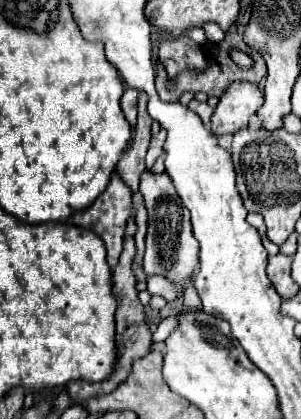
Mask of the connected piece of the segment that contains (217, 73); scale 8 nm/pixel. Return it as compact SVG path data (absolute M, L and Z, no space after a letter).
M228 33L228 35L226 35L226 39L224 39L224 41L222 41L222 43L218 45L218 49L220 49L220 51L228 51L228 53L230 53L232 49L238 49L238 51L244 51L246 55L250 55L250 57L252 57L252 61L254 61L254 65L252 65L250 69L242 69L242 67L238 67L238 65L236 65L236 63L234 63L232 59L230 59L230 55L228 55L228 53L220 53L220 51L216 51L216 53L212 53L212 51L210 51L210 61L212 61L212 63L210 63L210 69L208 69L208 71L204 71L204 73L190 73L190 75L180 75L180 79L176 79L176 81L174 81L174 89L166 89L166 83L168 83L168 75L166 75L166 71L164 71L164 67L162 67L160 63L158 63L158 75L156 75L156 89L158 89L158 93L160 93L160 99L164 99L164 101L178 101L178 97L180 97L180 95L182 95L184 91L194 91L194 93L198 93L198 91L204 91L206 95L214 95L214 97L220 97L220 95L222 95L222 93L224 93L226 89L228 89L228 85L232 85L232 83L236 83L236 81L248 81L248 83L254 83L254 85L258 85L258 83L260 83L260 81L262 81L262 79L266 77L266 65L264 65L264 59L262 59L262 57L260 57L260 55L258 55L258 53L256 53L256 51L254 51L252 47L248 47L248 45L246 45L246 43L242 41L242 35L238 35L238 33Z

